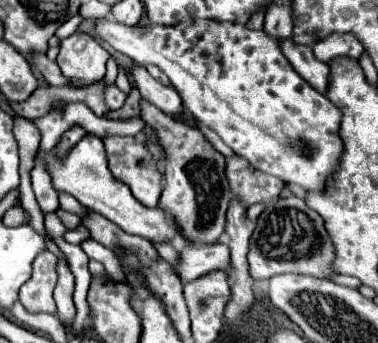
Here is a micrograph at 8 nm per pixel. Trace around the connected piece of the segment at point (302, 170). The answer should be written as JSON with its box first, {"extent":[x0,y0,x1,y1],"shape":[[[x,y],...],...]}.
{"extent":[96,18,344,192],"shape":[[[104,18],[98,20],[96,32],[112,48],[130,56],[138,64],[158,66],[182,96],[184,108],[188,108],[202,126],[214,130],[226,146],[246,158],[256,170],[272,174],[284,182],[298,184],[310,192],[324,192],[332,188],[332,178],[338,172],[340,156],[344,154],[344,146],[338,136],[340,110],[326,94],[312,88],[294,72],[276,40],[264,36],[264,30],[250,30],[244,24],[218,20],[182,20],[174,26],[124,26]]]}

